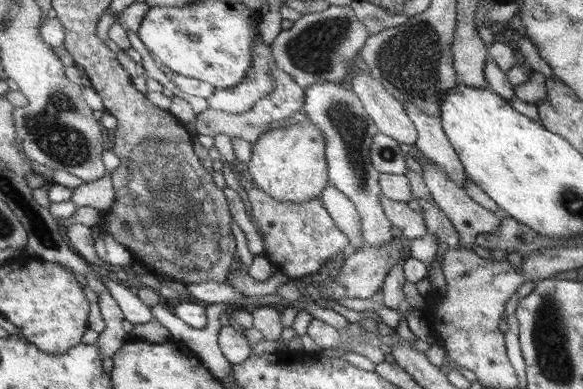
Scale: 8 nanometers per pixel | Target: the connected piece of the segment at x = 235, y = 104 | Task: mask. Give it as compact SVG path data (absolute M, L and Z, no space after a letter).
M255 26L254 66L248 70L243 83L231 88L216 89L209 97L208 106L213 110L221 110L227 114L241 114L251 110L251 107L263 97L273 91L276 78L269 76L270 66L273 64L271 50L261 38L260 26Z

